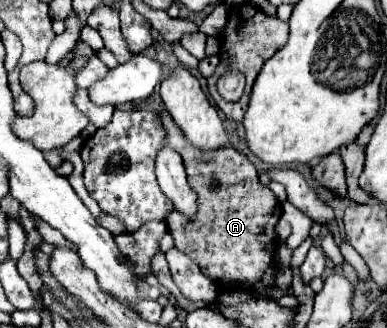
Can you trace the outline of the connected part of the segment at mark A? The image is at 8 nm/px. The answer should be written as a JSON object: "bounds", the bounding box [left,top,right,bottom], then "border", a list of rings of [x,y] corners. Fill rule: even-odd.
{"bounds":[159,104,293,300],"border":[[[163,104],[159,106],[159,112],[163,126],[169,132],[169,146],[181,154],[189,186],[199,196],[199,210],[193,222],[185,220],[179,212],[171,212],[167,218],[167,226],[177,250],[185,252],[193,262],[197,262],[201,272],[205,272],[205,276],[209,276],[219,286],[235,282],[271,300],[279,300],[283,294],[293,294],[291,288],[281,292],[273,282],[277,272],[275,258],[265,248],[275,244],[275,226],[281,216],[281,204],[267,186],[259,184],[255,166],[233,146],[225,146],[213,152],[201,152],[199,148],[193,148],[193,144],[185,140],[183,132],[177,128]],[[213,176],[221,182],[217,190],[209,188]]]}

